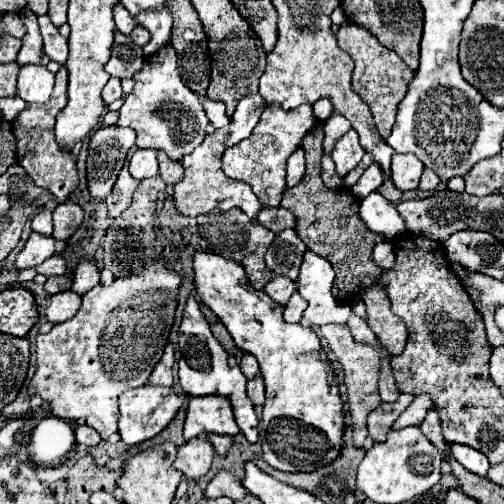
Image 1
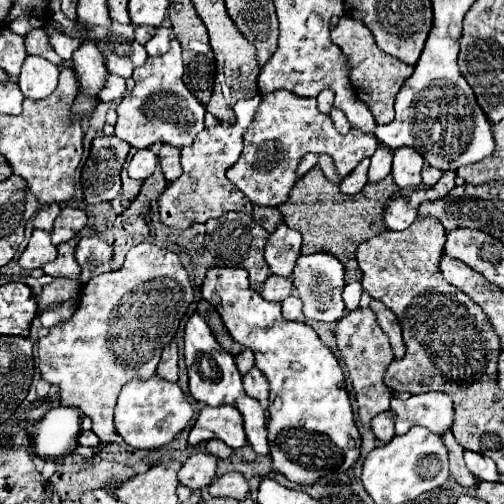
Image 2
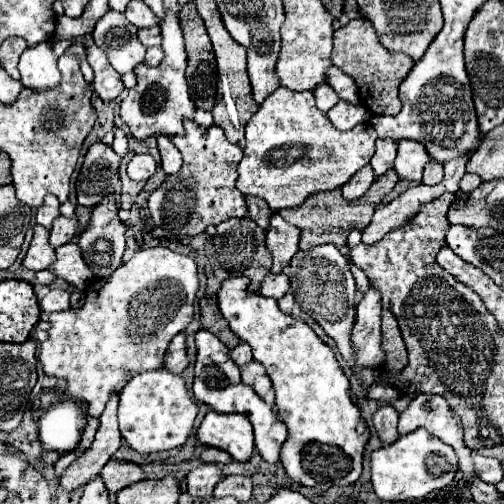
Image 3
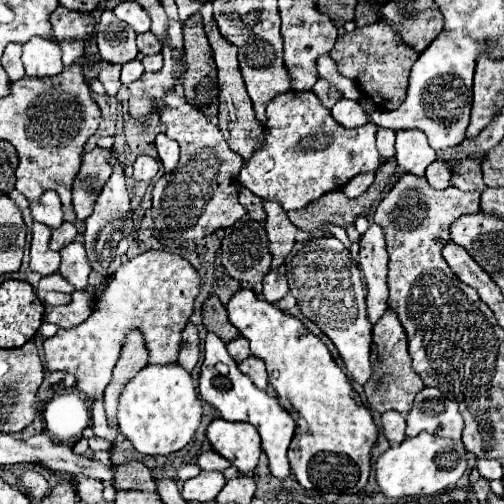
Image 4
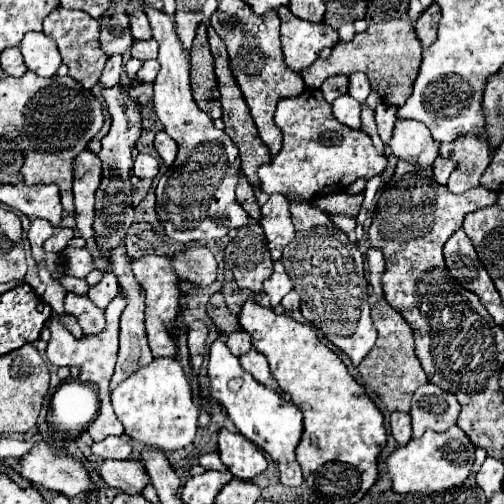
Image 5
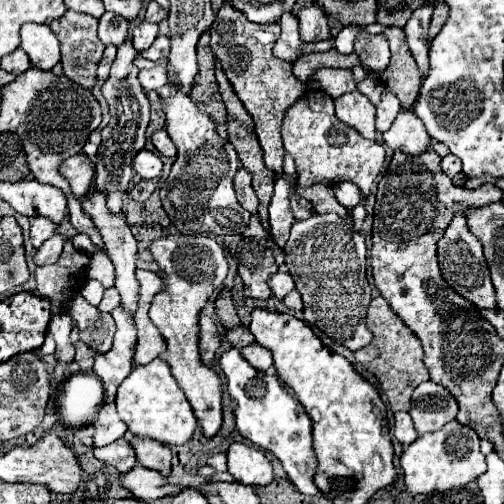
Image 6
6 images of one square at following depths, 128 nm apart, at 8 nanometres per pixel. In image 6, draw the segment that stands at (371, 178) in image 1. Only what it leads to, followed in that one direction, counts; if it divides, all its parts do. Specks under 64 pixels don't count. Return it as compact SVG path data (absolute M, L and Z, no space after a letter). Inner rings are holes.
M384 88L382 98L376 106L376 130L386 132L392 126L392 120L398 116L398 112L400 112L400 100L390 88Z

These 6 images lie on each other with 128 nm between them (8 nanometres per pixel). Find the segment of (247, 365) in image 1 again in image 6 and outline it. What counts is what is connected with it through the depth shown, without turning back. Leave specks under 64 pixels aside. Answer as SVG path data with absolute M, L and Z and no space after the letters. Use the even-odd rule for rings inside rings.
M236 326L236 328L226 330L226 338L228 338L228 342L230 342L234 348L244 348L248 342L250 342L250 344L254 342L254 336L252 336L252 332L250 332L246 326Z

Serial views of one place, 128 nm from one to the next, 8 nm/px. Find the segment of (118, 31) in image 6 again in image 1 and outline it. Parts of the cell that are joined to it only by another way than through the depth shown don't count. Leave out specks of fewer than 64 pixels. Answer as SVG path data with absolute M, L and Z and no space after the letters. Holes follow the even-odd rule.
M116 32L114 34L114 44L110 48L110 60L106 64L106 72L110 76L116 76L116 78L132 78L140 68L142 68L142 62L144 62L144 54L142 54L142 48L132 44L132 38L122 34L122 32Z

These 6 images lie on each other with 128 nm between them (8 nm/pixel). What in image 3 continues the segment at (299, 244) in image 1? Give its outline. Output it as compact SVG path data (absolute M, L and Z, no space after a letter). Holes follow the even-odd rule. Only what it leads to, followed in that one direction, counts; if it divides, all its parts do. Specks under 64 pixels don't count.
M272 214L270 228L266 230L266 246L274 256L272 264L274 274L282 272L290 264L290 258L298 252L298 240L300 230L288 224L280 214Z

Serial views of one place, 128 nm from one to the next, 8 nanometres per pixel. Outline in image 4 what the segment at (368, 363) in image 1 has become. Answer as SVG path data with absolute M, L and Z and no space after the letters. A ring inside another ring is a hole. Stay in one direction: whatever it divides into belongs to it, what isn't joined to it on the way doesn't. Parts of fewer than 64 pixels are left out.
M372 224L360 238L360 270L366 276L368 318L372 324L376 324L376 320L380 320L388 308L388 252L384 244L384 232L378 224Z

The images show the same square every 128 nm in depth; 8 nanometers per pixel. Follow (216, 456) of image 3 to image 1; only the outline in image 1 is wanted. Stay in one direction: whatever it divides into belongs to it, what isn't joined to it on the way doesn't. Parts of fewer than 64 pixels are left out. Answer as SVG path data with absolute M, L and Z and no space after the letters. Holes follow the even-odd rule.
M208 434L208 442L214 446L214 450L218 452L218 454L226 454L228 450L230 450L230 446L232 446L232 438L228 438L228 436L216 436L216 434Z

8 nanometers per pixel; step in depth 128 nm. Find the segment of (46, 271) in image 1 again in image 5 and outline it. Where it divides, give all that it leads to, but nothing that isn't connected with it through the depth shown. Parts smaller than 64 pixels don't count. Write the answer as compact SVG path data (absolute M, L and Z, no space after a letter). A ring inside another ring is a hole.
M66 248L62 252L62 260L64 260L64 272L76 278L86 278L88 272L92 272L92 256L86 248ZM112 282L112 288L98 288L98 286L90 288L88 298L90 298L98 308L106 308L106 306L116 298L116 294L118 294L118 284Z

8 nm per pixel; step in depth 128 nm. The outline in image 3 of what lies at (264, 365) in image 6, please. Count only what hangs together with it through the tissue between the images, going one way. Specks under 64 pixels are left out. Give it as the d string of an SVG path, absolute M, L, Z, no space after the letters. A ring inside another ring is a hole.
M252 360L248 366L242 368L242 380L244 380L244 384L252 386L252 388L256 390L256 394L262 396L262 398L264 398L266 392L272 388L270 378L268 378L264 366L262 366L260 362L256 362L256 360Z

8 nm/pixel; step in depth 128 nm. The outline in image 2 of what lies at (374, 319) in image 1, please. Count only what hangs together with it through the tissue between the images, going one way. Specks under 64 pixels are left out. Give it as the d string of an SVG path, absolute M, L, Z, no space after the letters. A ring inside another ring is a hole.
M372 300L370 306L374 308L376 316L378 316L378 324L380 328L384 330L384 334L390 338L390 346L394 350L394 356L396 358L402 358L404 352L406 352L406 346L402 342L402 330L400 330L400 324L396 320L396 316L392 314L392 310L388 310L384 304L380 304L378 300Z

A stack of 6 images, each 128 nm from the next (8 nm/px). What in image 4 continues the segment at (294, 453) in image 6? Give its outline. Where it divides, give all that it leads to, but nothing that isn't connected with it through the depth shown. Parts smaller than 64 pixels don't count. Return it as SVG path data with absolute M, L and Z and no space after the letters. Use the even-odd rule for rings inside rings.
M208 332L206 342L204 342L204 352L206 352L206 356L204 356L202 374L200 374L200 394L202 394L202 398L208 404L212 404L224 420L252 424L262 438L262 450L266 452L268 460L270 460L270 472L276 478L286 480L292 474L288 458L286 458L286 450L288 450L290 440L294 436L294 418L290 416L290 412L284 410L284 406L278 402L278 398L274 398L274 396L266 394L264 390L256 388L248 376L238 372L236 362L226 352L226 344L216 334Z

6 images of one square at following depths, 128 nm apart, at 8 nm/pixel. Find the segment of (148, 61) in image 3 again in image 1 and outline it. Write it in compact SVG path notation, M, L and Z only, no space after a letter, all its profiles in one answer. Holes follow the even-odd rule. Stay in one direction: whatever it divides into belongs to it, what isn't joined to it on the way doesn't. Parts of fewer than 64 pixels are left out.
M164 8L164 12L142 12L140 16L136 16L136 20L152 34L152 40L144 46L146 56L156 54L160 48L164 48L170 42L172 14L168 12L168 8Z

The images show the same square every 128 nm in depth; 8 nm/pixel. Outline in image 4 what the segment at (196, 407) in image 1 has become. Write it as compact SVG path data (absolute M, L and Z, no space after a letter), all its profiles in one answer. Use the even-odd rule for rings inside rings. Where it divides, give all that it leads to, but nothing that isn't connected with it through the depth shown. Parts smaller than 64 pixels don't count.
M222 418L208 426L208 440L212 448L230 460L242 474L252 472L260 458L260 436L250 424L230 424Z

